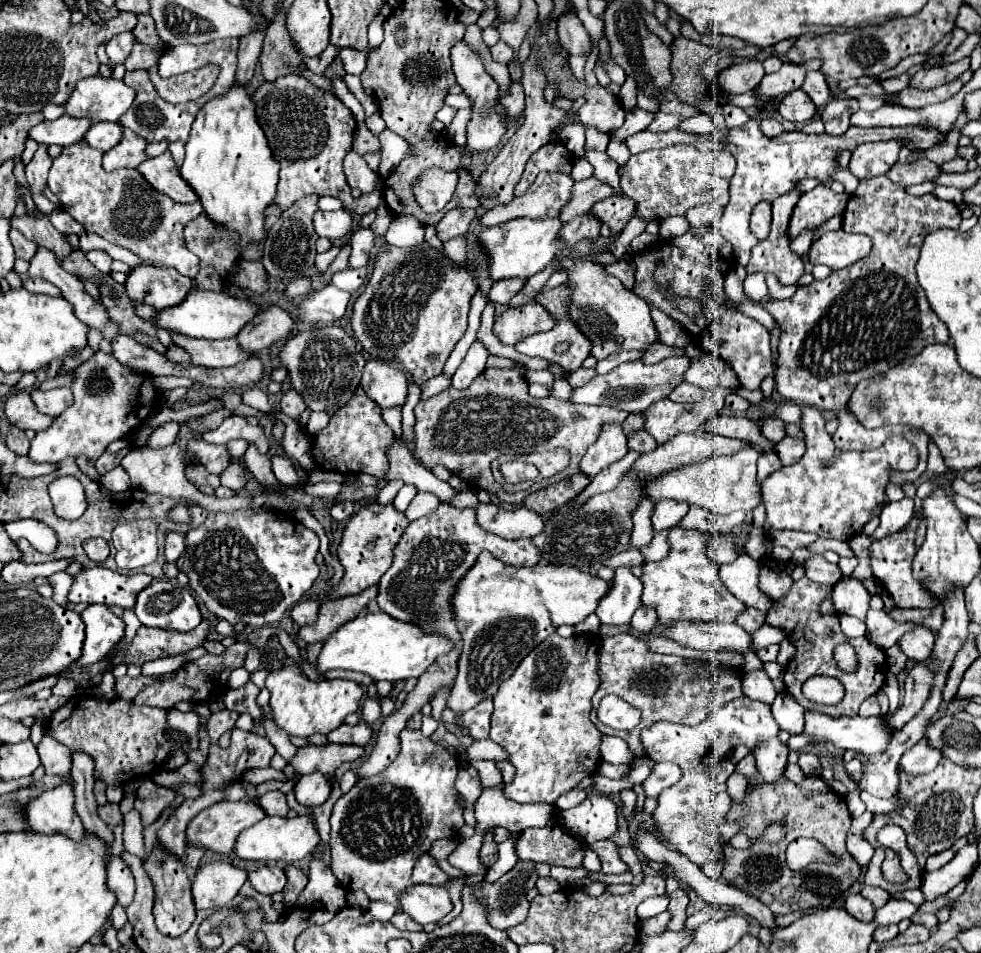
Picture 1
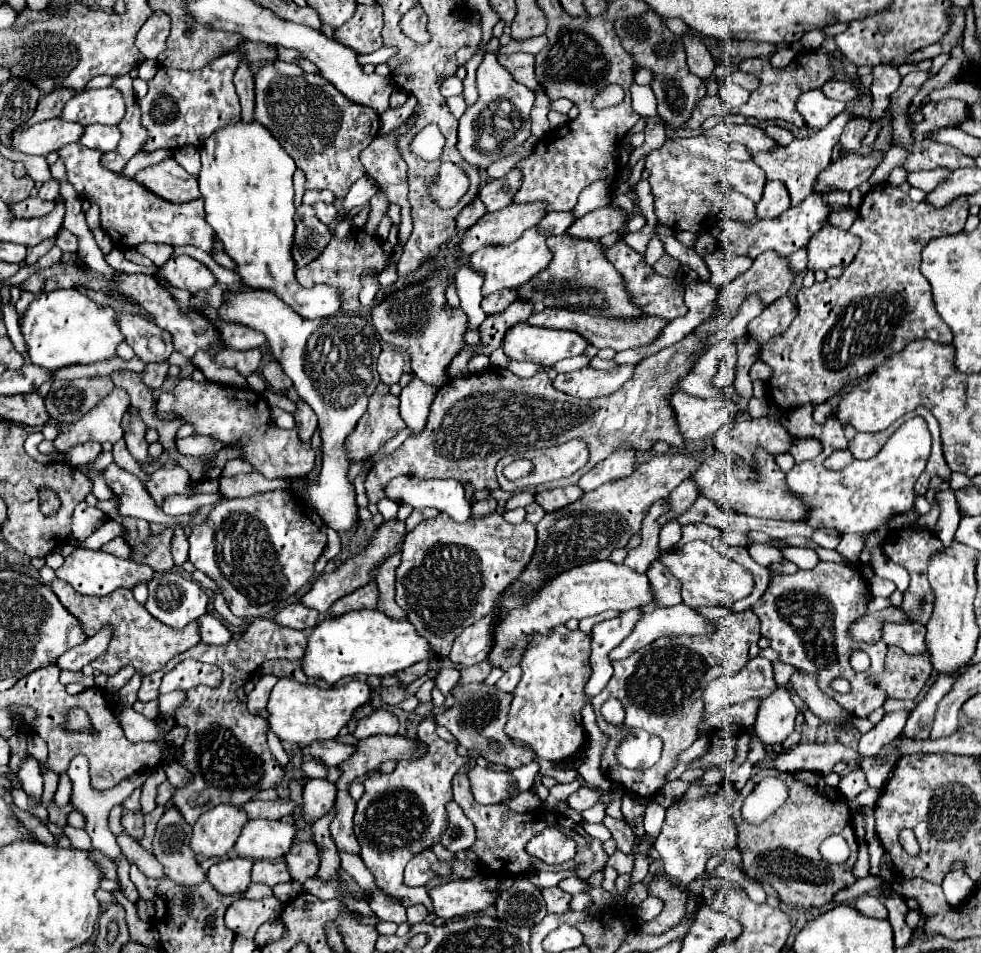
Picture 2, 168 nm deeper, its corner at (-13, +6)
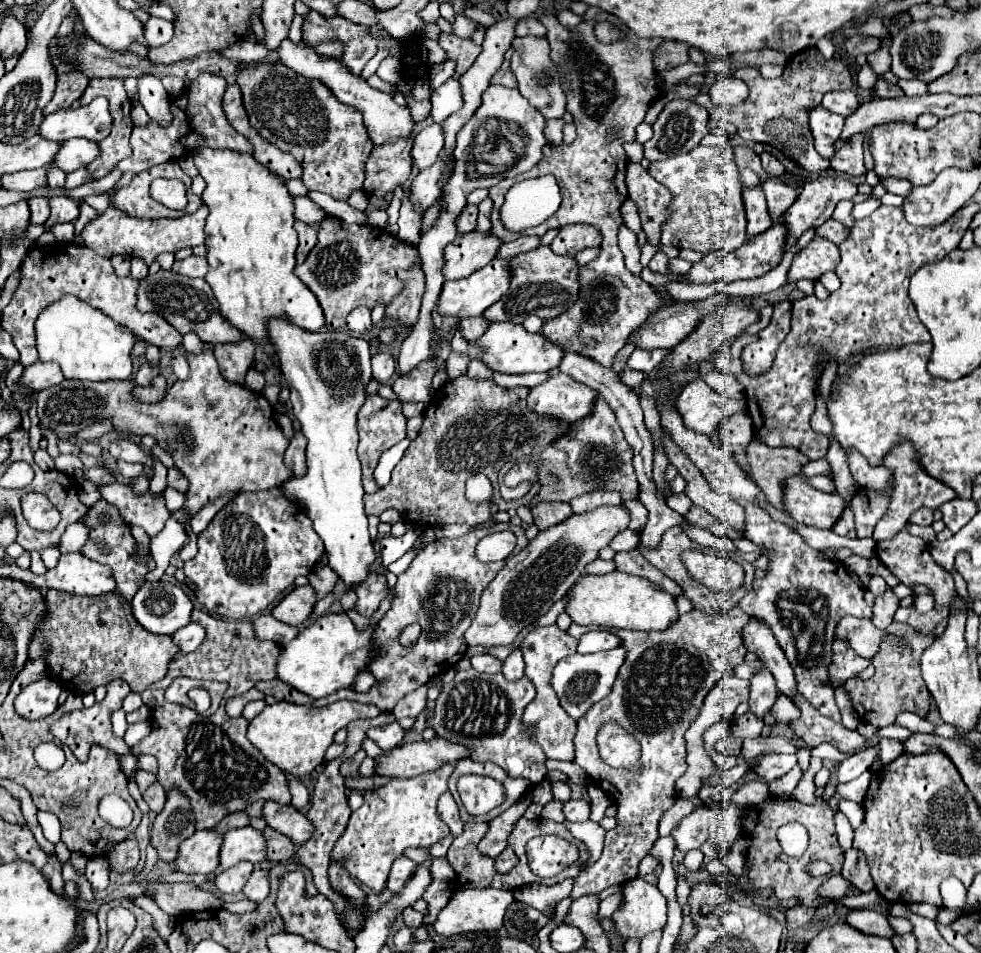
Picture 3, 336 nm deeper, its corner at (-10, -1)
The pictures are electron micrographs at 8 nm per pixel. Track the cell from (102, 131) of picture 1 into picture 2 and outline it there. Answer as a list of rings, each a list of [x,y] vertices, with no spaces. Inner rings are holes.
[[[85,127],[79,143],[89,149],[99,149],[103,153],[113,151],[117,147],[117,139],[121,139],[121,133],[117,127]]]

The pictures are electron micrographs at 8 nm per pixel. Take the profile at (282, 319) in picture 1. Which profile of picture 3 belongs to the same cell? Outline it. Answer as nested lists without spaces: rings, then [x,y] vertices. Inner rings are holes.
[[[158,270],[154,276],[146,276],[144,280],[140,280],[138,308],[142,312],[156,312],[164,316],[178,332],[196,332],[202,340],[210,344],[238,344],[242,340],[242,332],[238,332],[220,314],[218,300],[214,298],[210,284],[202,278],[182,278],[172,272]]]

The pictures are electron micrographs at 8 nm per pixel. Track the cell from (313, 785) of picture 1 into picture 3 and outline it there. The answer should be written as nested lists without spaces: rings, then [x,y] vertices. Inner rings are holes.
[[[272,800],[264,804],[264,820],[270,824],[270,828],[290,836],[298,846],[314,832],[314,824],[306,818],[304,812],[296,810],[294,806],[280,806]]]

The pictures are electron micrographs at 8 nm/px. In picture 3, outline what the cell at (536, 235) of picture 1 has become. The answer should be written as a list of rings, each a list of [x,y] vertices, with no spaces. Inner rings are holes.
[[[496,258],[490,264],[486,264],[482,270],[476,270],[468,278],[460,278],[454,282],[444,282],[440,300],[438,300],[438,312],[442,316],[456,316],[456,318],[468,318],[468,316],[480,316],[482,310],[490,308],[506,290],[510,288],[510,262],[514,258]]]

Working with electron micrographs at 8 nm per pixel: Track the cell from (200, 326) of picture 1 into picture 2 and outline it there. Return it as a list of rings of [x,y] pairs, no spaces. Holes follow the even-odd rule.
[[[239,291],[229,295],[225,307],[221,307],[221,319],[261,331],[267,337],[273,357],[277,357],[283,371],[291,377],[297,395],[315,411],[321,431],[321,471],[315,483],[309,477],[301,477],[293,479],[291,487],[301,491],[303,499],[327,527],[337,533],[351,531],[359,523],[359,505],[355,487],[349,481],[351,459],[345,441],[357,427],[369,397],[379,385],[375,365],[381,341],[373,325],[359,315],[345,313],[309,321],[269,291]]]

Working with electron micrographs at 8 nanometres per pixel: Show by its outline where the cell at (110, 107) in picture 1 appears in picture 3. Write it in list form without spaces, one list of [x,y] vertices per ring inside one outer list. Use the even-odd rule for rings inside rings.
[[[94,98],[90,104],[80,108],[68,108],[52,112],[40,126],[40,136],[48,140],[70,140],[88,138],[100,142],[112,130],[112,116],[106,98]]]

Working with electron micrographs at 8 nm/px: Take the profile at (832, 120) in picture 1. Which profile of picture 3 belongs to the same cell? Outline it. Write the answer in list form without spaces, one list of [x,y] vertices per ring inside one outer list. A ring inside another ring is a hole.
[[[854,134],[846,140],[846,144],[830,158],[830,166],[838,172],[846,172],[852,176],[860,176],[866,172],[864,156],[862,156],[862,134]]]

